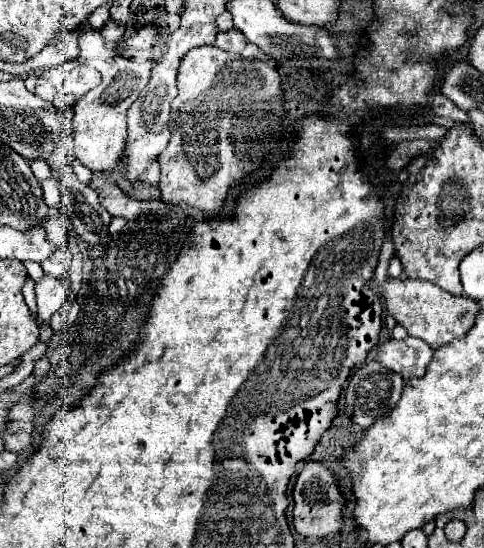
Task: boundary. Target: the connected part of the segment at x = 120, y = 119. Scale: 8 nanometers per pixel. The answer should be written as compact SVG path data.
M86 29L78 37L80 45L80 63L90 65L100 71L102 83L88 91L74 105L74 147L78 161L92 171L108 171L112 169L124 155L126 141L126 111L134 103L134 97L146 87L150 81L150 73L154 63L134 63L114 51L110 51L96 29Z

